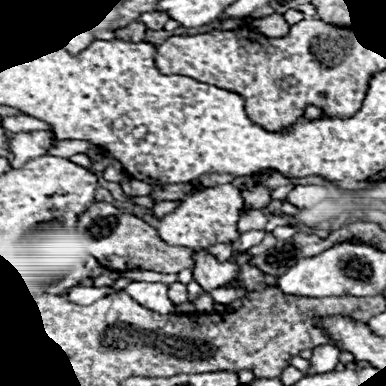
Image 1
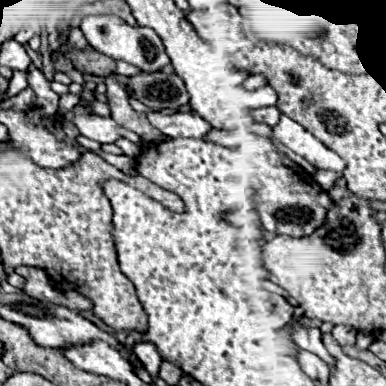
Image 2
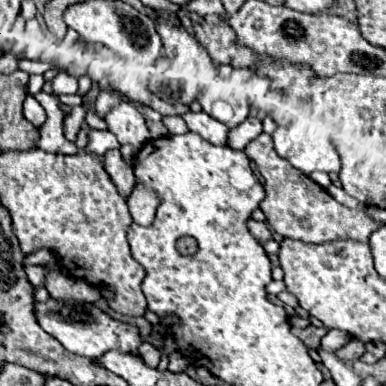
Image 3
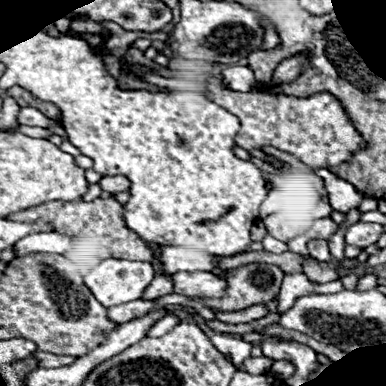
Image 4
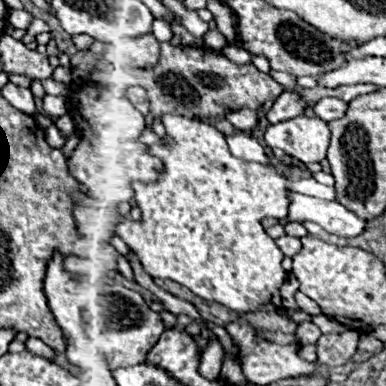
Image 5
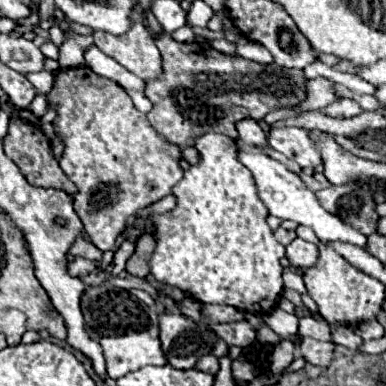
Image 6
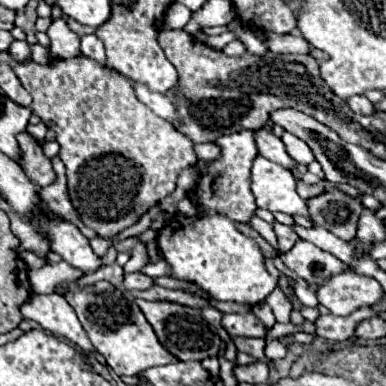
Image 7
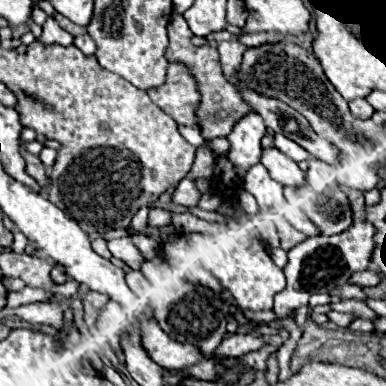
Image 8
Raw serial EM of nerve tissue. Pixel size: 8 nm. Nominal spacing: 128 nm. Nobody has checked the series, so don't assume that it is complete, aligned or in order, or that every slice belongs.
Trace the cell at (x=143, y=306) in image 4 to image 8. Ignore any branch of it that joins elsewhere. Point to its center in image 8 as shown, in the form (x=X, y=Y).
(x=360, y=109)

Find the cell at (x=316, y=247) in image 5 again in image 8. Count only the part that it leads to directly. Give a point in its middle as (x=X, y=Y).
(x=366, y=278)

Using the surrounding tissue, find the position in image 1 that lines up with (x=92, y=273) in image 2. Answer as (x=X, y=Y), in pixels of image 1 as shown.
(x=232, y=73)

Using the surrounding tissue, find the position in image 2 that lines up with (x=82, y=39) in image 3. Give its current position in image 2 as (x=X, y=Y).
(x=88, y=43)

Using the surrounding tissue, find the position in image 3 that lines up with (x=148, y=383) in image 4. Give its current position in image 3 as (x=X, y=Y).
(x=310, y=38)

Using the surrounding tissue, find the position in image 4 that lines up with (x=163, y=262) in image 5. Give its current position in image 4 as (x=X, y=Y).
(x=189, y=113)

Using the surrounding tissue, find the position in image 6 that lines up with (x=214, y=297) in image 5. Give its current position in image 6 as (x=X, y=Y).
(x=214, y=302)

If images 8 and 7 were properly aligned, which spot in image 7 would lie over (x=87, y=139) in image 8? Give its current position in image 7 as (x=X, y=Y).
(x=92, y=136)

